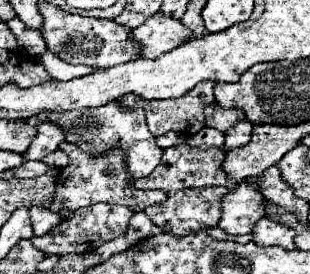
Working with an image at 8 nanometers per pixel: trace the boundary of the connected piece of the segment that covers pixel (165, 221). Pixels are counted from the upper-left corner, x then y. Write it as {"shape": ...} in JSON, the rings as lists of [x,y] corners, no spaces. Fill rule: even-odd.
{"shape":[[[210,186],[210,188],[184,188],[178,192],[170,192],[166,202],[148,206],[144,214],[160,226],[164,232],[174,234],[174,236],[184,236],[192,234],[196,230],[204,230],[210,226],[216,226],[220,220],[220,200],[228,190],[224,186]]]}

